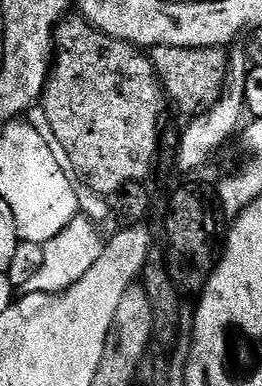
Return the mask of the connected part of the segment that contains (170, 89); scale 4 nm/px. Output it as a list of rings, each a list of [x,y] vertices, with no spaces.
[[[154,46],[148,53],[154,73],[162,84],[162,91],[167,102],[174,105],[182,113],[187,113],[187,118],[193,119],[199,113],[206,113],[222,97],[226,86],[226,72],[230,70],[230,59],[225,48],[221,49],[193,49],[192,47],[160,47]]]

